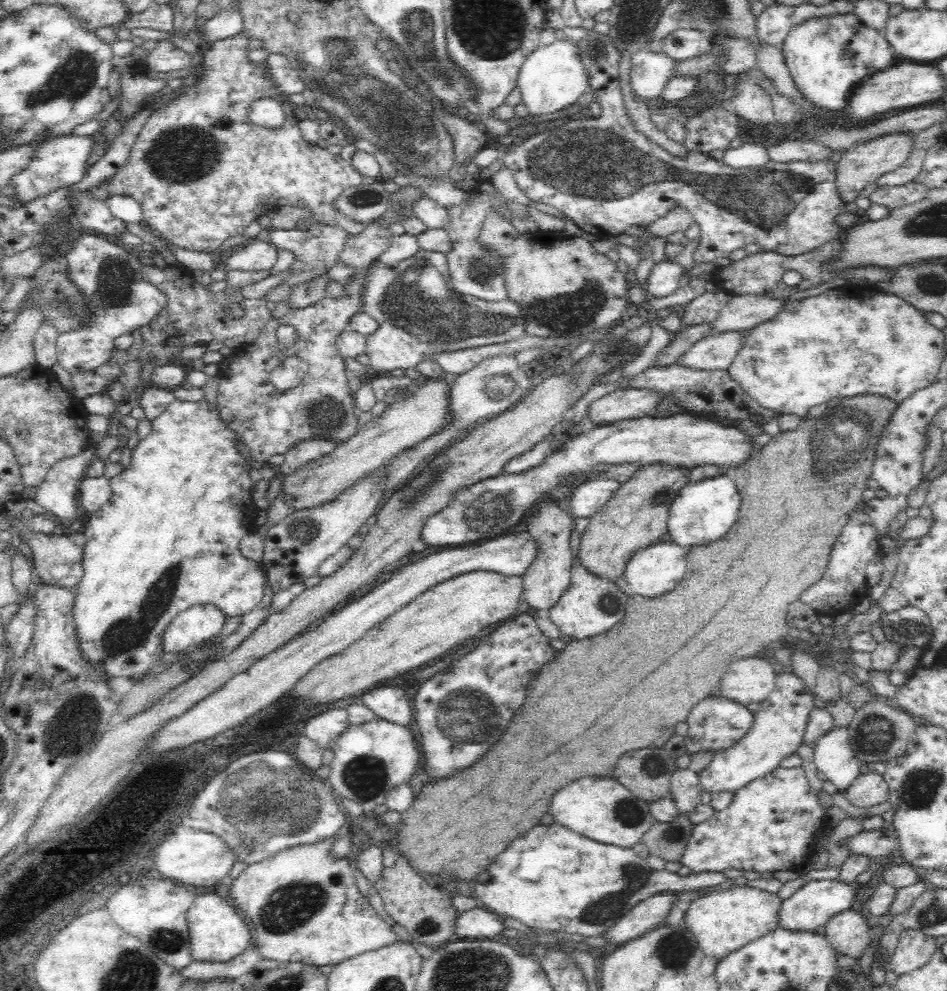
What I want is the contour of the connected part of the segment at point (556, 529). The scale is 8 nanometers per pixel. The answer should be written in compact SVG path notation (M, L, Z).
M548 502L548 504L538 506L538 512L532 516L530 524L526 526L539 544L539 551L532 566L521 577L524 580L522 601L525 606L534 610L550 610L556 606L556 602L570 587L573 555L569 540L574 524L574 517L570 517L556 504Z

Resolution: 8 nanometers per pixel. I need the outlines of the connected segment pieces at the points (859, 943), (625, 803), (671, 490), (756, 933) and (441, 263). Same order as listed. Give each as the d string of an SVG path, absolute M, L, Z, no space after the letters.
M852 909L834 914L824 924L826 941L836 952L860 958L870 942L870 928L863 915Z
M584 776L560 787L549 804L554 823L561 824L596 842L622 848L632 848L642 842L642 836L652 824L649 801L638 798L613 777Z
M647 464L636 467L636 472L630 479L620 485L614 496L598 512L589 517L585 531L580 535L577 558L580 565L584 566L597 578L604 578L616 582L624 578L628 561L632 559L637 550L646 548L658 541L663 534L668 532L668 512L672 501L676 498L680 488L686 485L686 474L689 468L677 467L669 464Z
M734 884L725 890L716 888L685 904L683 925L694 935L698 946L708 958L720 959L778 928L780 902L782 899L776 893L749 885Z
M418 249L410 258L400 260L396 266L386 266L379 258L372 260L367 266L366 278L362 284L362 307L361 310L369 314L374 320L378 321L378 328L372 334L365 335L365 353L370 357L369 364L376 374L382 372L390 372L394 368L414 368L424 362L424 360L433 360L435 354L439 352L448 352L453 350L462 350L465 348L472 348L475 346L484 346L486 344L518 339L521 336L526 336L527 332L525 324L520 324L520 310L516 310L516 306L508 306L508 302L481 302L481 298L462 296L453 288L452 281L449 280L449 272L447 267L446 255L443 252L434 252L432 250Z

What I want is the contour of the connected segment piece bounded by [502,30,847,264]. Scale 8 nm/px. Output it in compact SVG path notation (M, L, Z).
M591 30L589 35L575 43L590 77L590 93L596 95L597 102L602 105L602 116L570 120L554 130L530 136L520 146L511 146L502 155L502 162L512 170L517 186L530 200L560 210L567 220L596 239L620 236L630 227L638 227L638 231L643 232L672 206L681 204L693 213L694 223L701 230L698 246L693 253L695 264L716 263L719 258L729 257L735 250L753 243L762 245L766 251L797 256L843 237L845 231L834 221L836 216L847 212L846 203L841 199L835 183L837 161L782 163L770 160L764 167L738 169L727 166L723 161L712 160L706 153L690 151L684 160L674 158L640 133L632 123L619 81L621 54L612 39Z

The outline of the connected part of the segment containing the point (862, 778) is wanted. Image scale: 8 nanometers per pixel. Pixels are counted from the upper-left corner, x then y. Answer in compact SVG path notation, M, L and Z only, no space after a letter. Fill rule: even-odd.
M876 772L861 774L847 788L846 798L852 806L869 810L876 804L890 801L889 788L883 776Z

